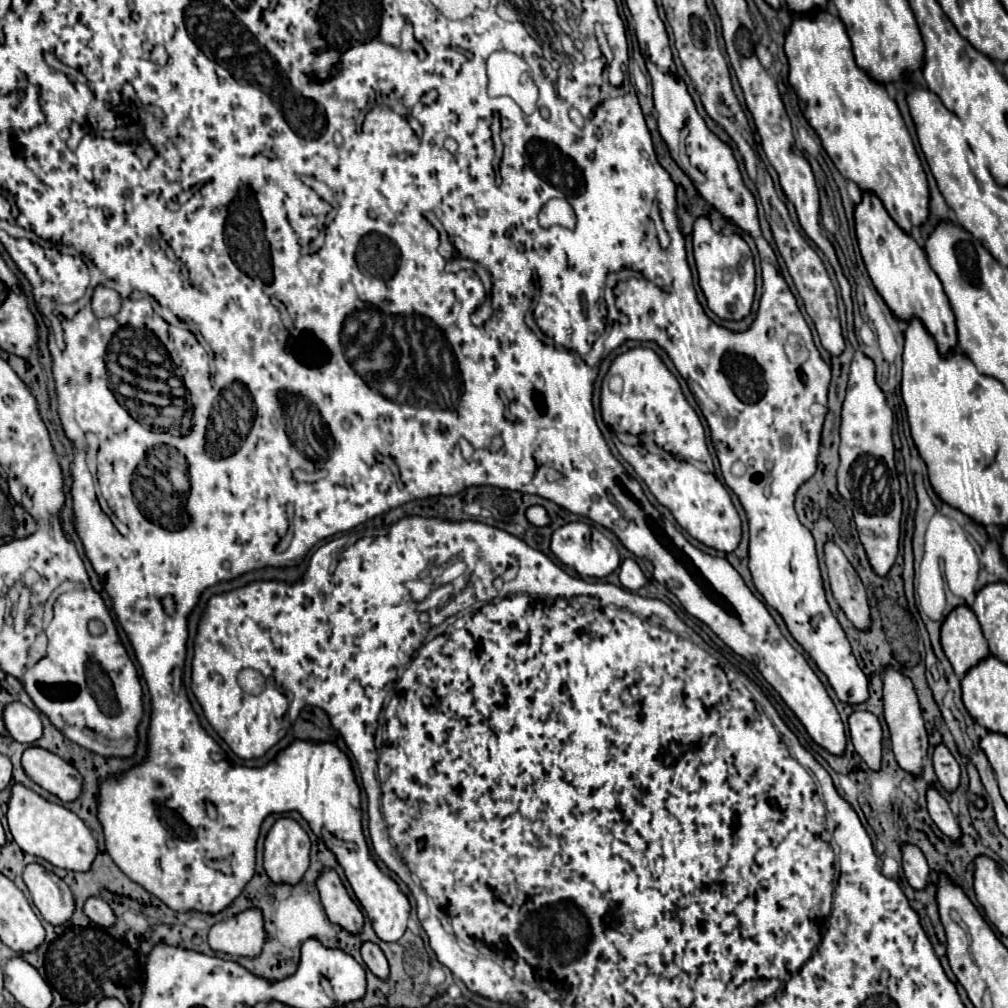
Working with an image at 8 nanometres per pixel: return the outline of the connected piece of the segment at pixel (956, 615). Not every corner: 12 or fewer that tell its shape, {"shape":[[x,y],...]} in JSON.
{"shape":[[969,606],[941,626],[943,650],[959,678],[989,656]]}

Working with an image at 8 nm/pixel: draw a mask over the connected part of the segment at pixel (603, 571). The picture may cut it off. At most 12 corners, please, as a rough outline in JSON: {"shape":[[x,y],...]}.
{"shape":[[571,522],[553,532],[551,552],[581,576],[605,578],[617,548],[597,528]]}

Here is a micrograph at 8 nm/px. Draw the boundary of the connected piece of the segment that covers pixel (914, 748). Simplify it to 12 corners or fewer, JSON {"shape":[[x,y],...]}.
{"shape":[[883,674],[883,714],[897,764],[921,776],[927,732],[913,682]]}

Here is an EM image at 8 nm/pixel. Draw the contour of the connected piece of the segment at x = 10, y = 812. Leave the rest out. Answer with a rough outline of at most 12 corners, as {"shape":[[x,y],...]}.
{"shape":[[23,784],[7,824],[23,852],[87,872],[97,842],[79,816]]}

